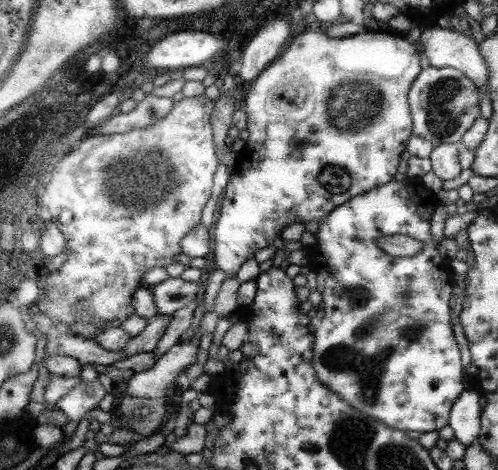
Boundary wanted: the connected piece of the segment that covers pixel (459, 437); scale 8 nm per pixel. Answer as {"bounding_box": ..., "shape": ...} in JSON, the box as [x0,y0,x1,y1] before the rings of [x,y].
{"bounding_box":[447,388,481,447],"shape":[[[470,388],[452,404],[447,426],[454,432],[454,440],[465,447],[472,445],[479,434],[481,405],[481,393]]]}

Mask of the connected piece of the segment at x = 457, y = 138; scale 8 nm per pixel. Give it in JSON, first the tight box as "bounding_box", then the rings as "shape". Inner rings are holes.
{"bounding_box":[406,63,481,147],"shape":[[[423,63],[406,97],[412,122],[411,135],[427,140],[433,147],[461,142],[463,133],[481,114],[476,86],[454,68],[433,68]]]}

